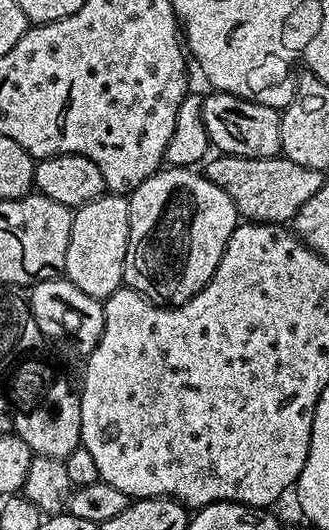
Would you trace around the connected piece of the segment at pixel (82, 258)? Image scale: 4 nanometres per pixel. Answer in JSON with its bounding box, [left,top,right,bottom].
[64,192,131,299]

